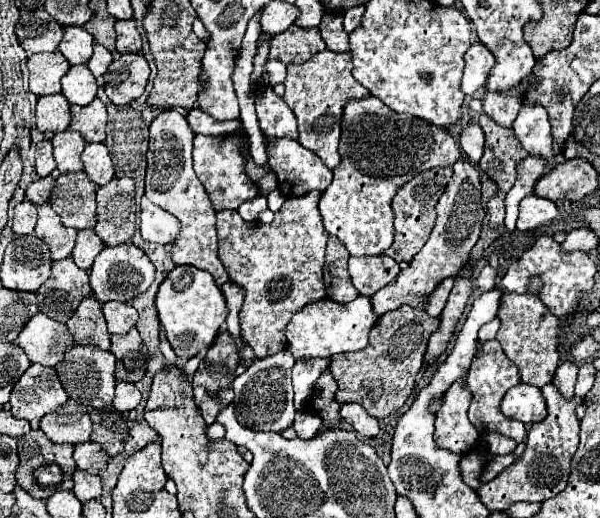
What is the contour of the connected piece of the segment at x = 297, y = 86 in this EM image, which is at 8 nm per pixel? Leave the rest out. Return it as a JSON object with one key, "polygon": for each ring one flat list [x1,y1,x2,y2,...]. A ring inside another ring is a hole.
{"polygon":[[324,49,312,55,306,63,288,67,284,85,286,85,284,101,298,119,298,131,300,131,298,141,306,149,314,151,326,163,328,169,336,169,340,165,338,141,340,141,340,123,344,105,352,99,364,99,370,95,370,91,352,77,352,55]]}

